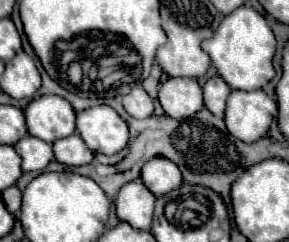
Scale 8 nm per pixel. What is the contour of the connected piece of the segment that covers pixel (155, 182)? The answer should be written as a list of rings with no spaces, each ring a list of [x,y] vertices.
[[[153,157],[151,161],[147,161],[143,165],[141,179],[155,197],[165,195],[167,191],[173,191],[173,189],[181,187],[181,183],[183,183],[179,167],[175,167],[175,163],[171,163],[169,159],[163,159],[163,157]]]

